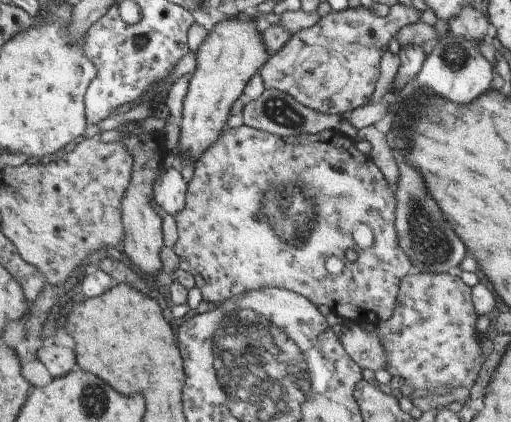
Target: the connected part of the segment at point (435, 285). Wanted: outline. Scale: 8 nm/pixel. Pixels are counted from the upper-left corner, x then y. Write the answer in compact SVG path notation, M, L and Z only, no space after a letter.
M453 272L411 273L402 284L400 304L394 317L378 325L382 344L390 354L386 370L392 376L404 378L413 389L456 389L459 386L471 388L485 362L484 352L476 334L476 320L478 318L472 306L472 288L468 288L460 276L454 276Z

